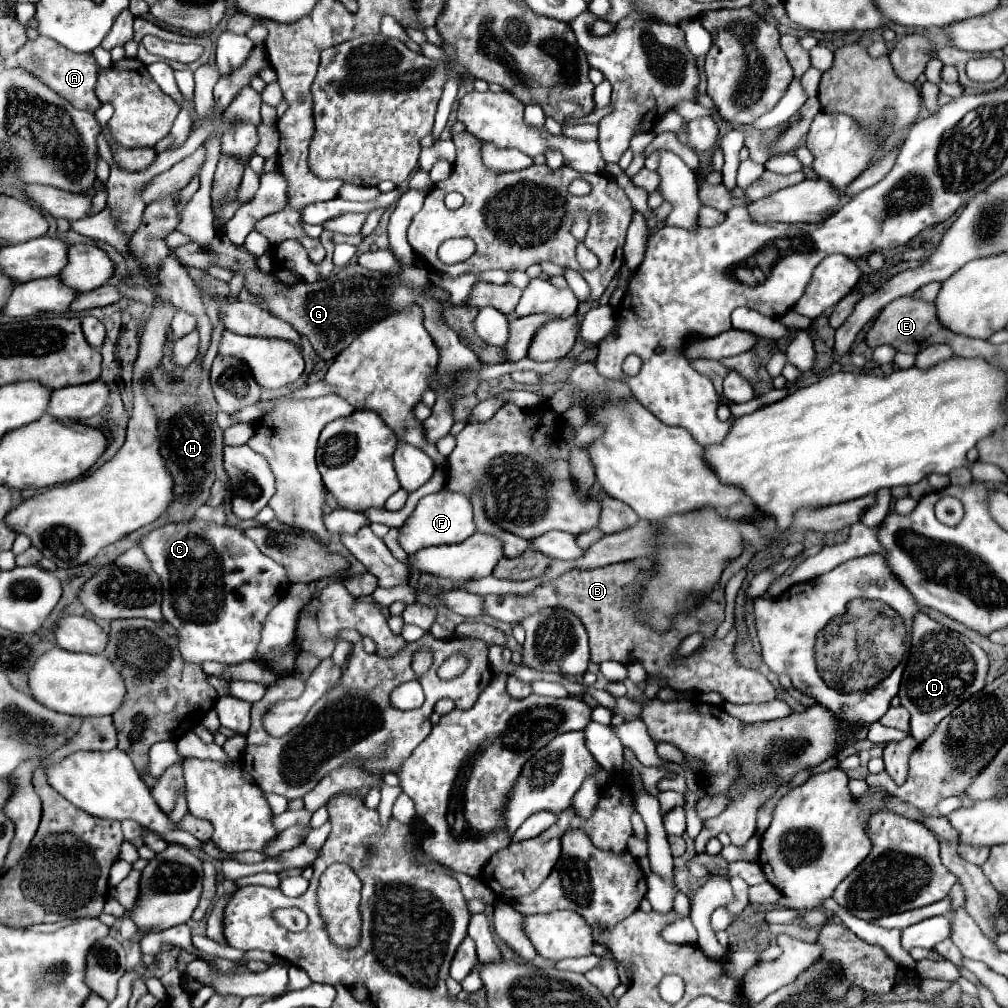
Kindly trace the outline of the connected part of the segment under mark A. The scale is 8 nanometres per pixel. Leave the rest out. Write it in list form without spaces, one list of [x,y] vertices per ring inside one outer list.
[[[39,35],[37,39],[29,39],[17,51],[17,61],[19,61],[19,67],[23,67],[29,73],[33,73],[43,85],[53,89],[63,99],[67,99],[73,107],[83,109],[83,111],[91,111],[91,113],[95,113],[101,107],[101,101],[95,95],[99,65],[95,61],[93,53],[75,55],[73,51],[65,51],[65,47],[61,47],[53,39]]]

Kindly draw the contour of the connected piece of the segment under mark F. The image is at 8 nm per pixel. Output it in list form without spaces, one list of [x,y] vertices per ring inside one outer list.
[[[439,491],[439,493],[423,497],[417,503],[415,511],[407,517],[407,521],[399,529],[399,545],[403,547],[405,553],[413,553],[425,547],[433,547],[433,545],[463,543],[473,533],[475,533],[475,525],[473,525],[471,501],[467,501],[463,495],[457,495],[457,493]]]

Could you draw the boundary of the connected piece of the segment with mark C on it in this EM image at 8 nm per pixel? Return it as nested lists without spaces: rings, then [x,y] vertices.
[[[191,519],[187,523],[167,523],[169,527],[157,527],[153,529],[151,533],[147,533],[143,539],[141,539],[141,549],[145,551],[145,555],[149,557],[151,561],[151,567],[153,571],[159,575],[161,579],[161,585],[163,585],[163,619],[167,623],[171,623],[175,629],[177,629],[177,635],[179,635],[179,651],[181,651],[181,657],[185,663],[195,663],[195,665],[203,665],[205,661],[219,661],[219,663],[225,663],[225,665],[239,665],[239,663],[245,663],[245,661],[251,661],[255,655],[257,655],[257,647],[259,647],[259,641],[261,641],[261,629],[263,629],[263,623],[269,615],[269,611],[287,595],[289,591],[289,579],[287,579],[287,573],[285,569],[275,563],[273,559],[269,559],[267,555],[263,555],[257,545],[247,539],[243,535],[243,531],[235,529],[235,527],[229,527],[229,525],[207,525],[205,521],[197,521],[197,519]]]

